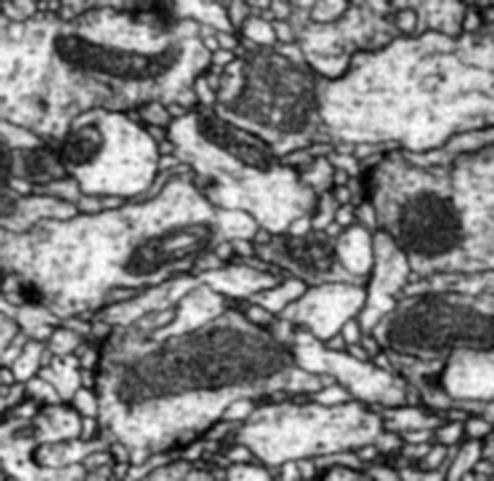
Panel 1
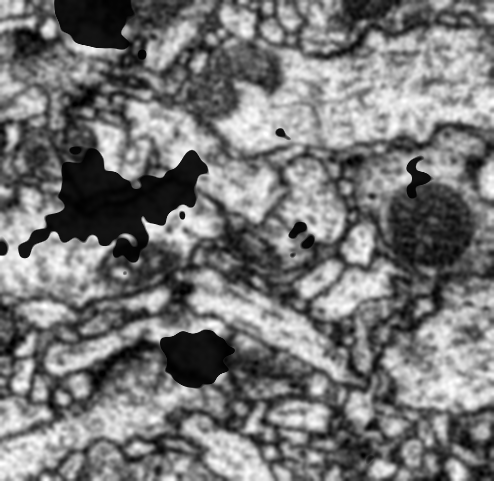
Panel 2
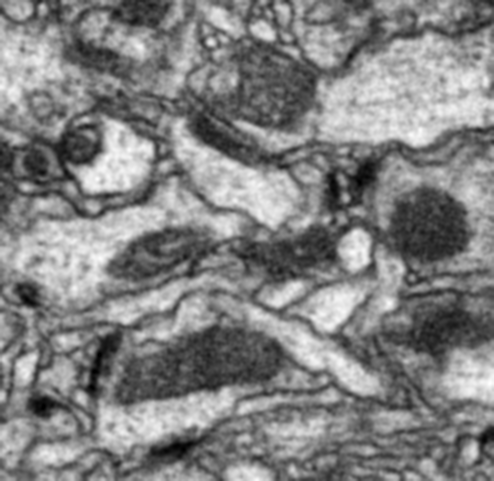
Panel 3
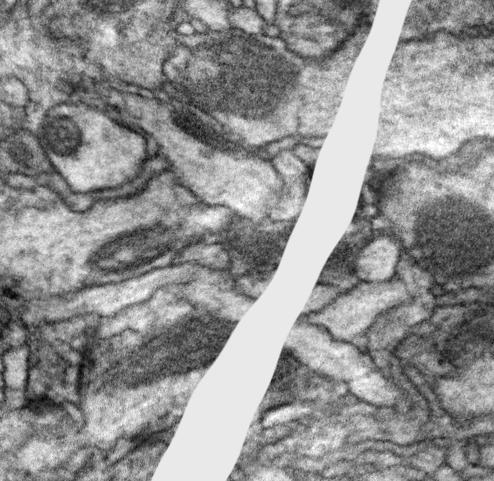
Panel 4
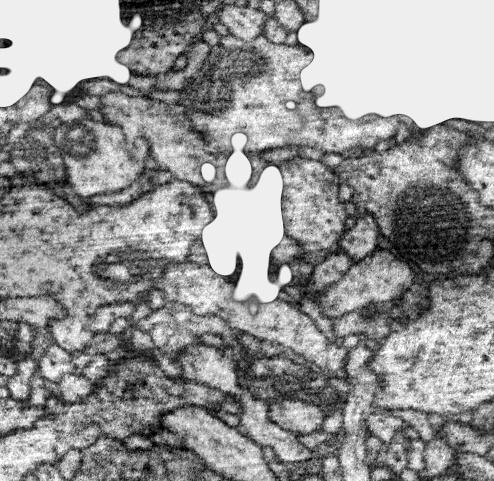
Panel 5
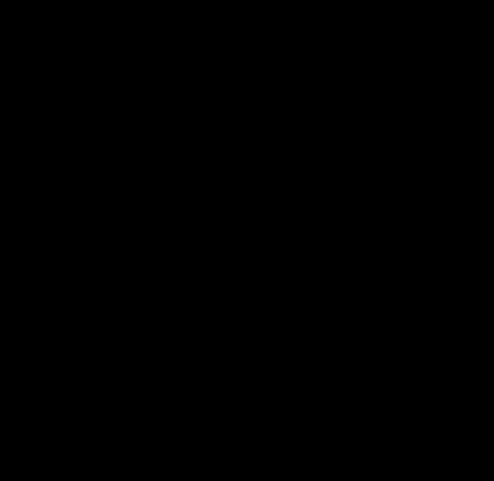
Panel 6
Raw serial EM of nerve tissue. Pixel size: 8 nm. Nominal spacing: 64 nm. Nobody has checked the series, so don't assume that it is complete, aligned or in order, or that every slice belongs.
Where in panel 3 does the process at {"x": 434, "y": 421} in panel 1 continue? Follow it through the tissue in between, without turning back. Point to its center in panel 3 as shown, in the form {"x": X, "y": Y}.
{"x": 388, "y": 420}

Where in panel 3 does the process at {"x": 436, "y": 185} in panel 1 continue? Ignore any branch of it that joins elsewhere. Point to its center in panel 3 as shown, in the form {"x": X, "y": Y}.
{"x": 449, "y": 218}

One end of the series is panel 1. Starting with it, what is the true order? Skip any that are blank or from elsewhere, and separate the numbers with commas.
1, 3, 4, 2, 5

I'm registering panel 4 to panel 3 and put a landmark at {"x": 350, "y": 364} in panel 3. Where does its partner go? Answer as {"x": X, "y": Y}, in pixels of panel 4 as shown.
{"x": 369, "y": 373}

